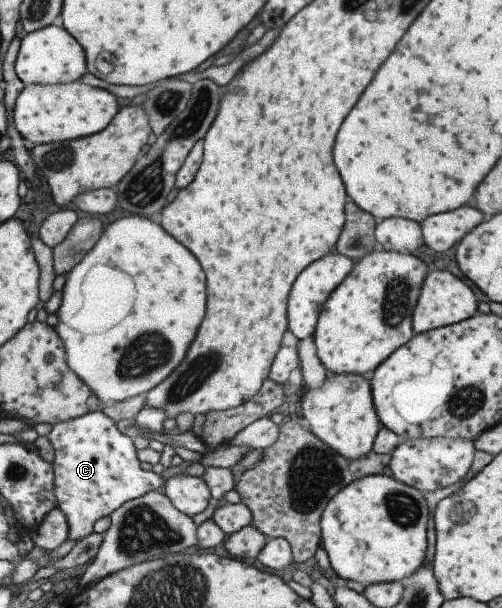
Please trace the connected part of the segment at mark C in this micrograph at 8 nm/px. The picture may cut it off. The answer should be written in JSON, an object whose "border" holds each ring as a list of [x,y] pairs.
{"border":[[[96,411],[51,426],[46,437],[55,453],[52,463],[55,508],[65,518],[68,540],[77,542],[89,536],[96,520],[108,516],[121,504],[147,492],[158,491],[164,485],[159,474],[141,470],[132,439],[153,439],[171,448],[184,448],[199,455],[208,451],[204,441],[191,431],[165,431],[162,434],[144,431],[141,436],[134,420],[131,417],[113,423],[101,411]]]}

